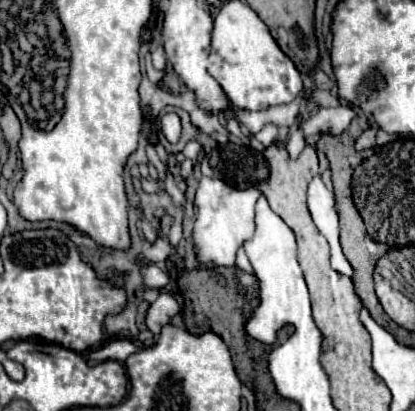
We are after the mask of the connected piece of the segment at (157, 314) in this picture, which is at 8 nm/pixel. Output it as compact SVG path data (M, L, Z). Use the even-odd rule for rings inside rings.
M161 293L157 297L155 303L151 303L149 311L147 311L147 327L151 333L159 333L161 327L165 323L169 323L169 319L179 313L179 303L169 295L169 293Z

